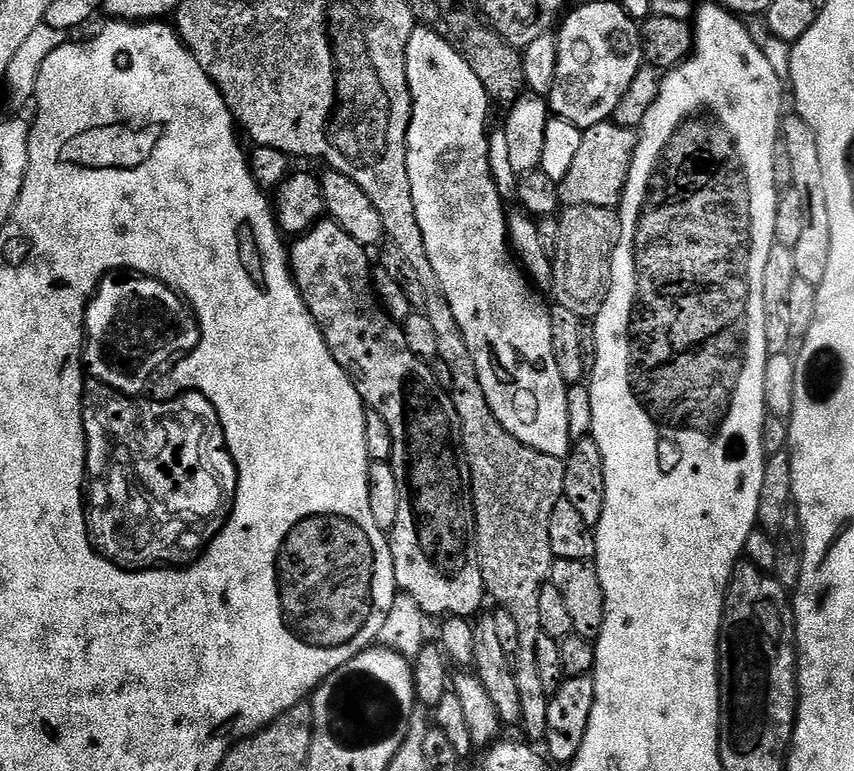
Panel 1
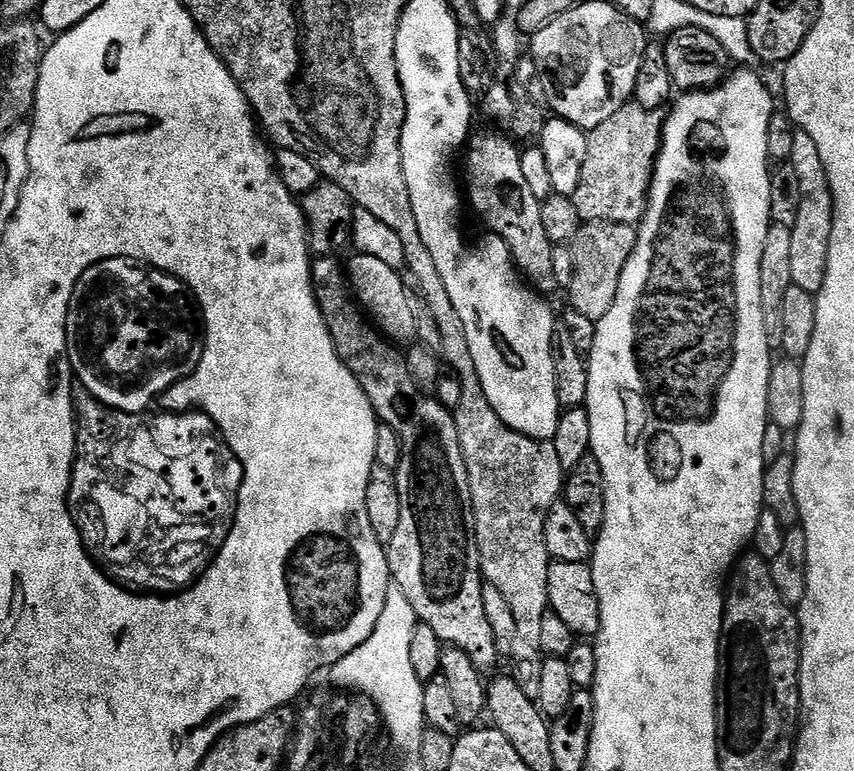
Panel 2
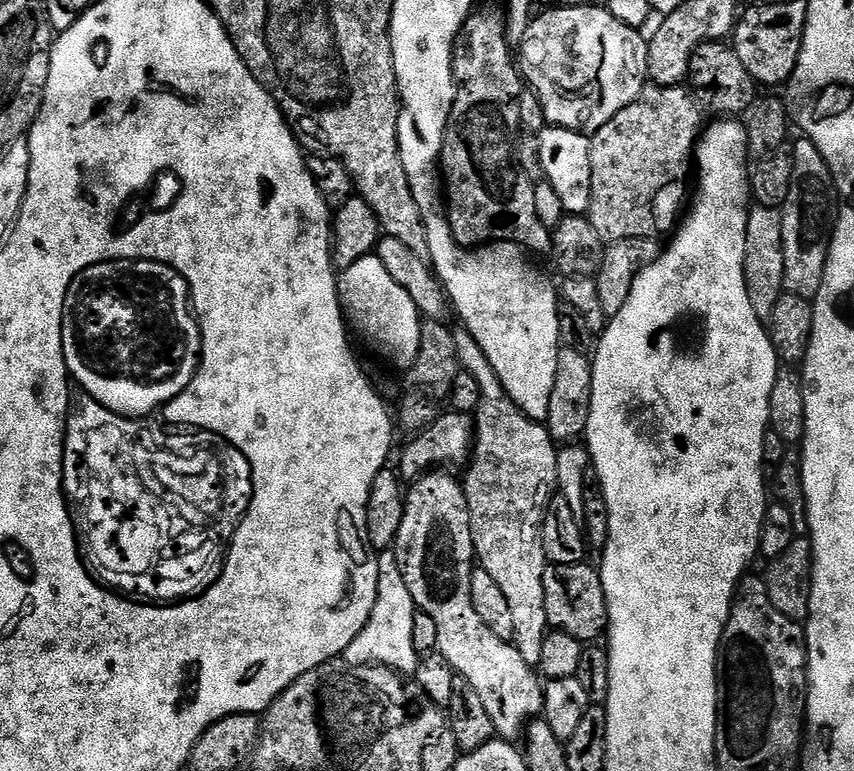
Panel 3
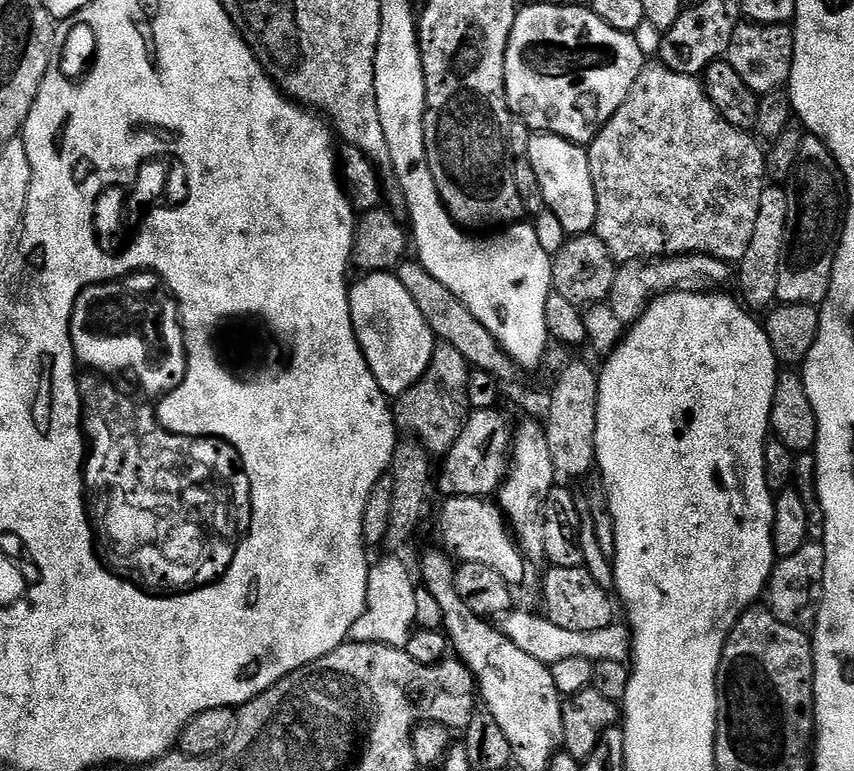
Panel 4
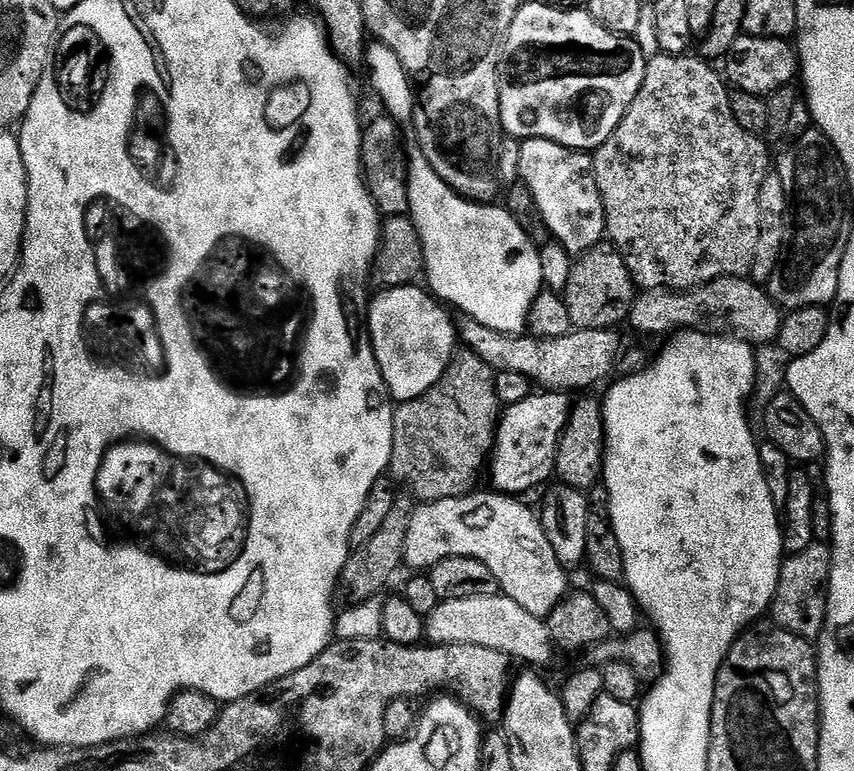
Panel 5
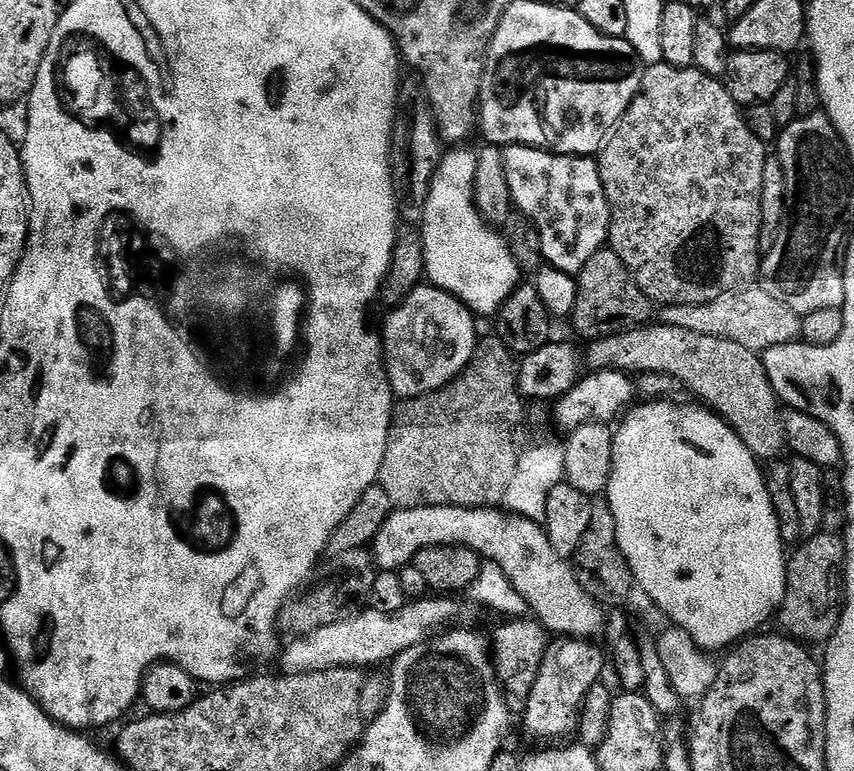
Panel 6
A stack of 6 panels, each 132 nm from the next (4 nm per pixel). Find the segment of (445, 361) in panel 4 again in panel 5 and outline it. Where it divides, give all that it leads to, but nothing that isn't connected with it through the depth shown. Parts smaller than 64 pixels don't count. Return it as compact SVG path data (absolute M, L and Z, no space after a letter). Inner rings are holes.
M467 350L457 351L448 369L422 394L413 400L403 401L394 411L394 442L390 475L397 485L404 484L417 501L445 500L467 496L477 487L480 472L485 471L492 455L492 445L496 443L496 426L500 423L502 405L494 390L496 373L478 354Z

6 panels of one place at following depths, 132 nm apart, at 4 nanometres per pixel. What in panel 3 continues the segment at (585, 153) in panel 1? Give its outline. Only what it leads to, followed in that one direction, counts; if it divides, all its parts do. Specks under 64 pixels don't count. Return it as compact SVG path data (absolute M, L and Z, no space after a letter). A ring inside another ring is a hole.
M646 86L630 106L618 110L606 126L591 137L590 150L590 206L586 213L589 222L598 230L601 241L647 240L656 233L656 199L668 184L668 212L679 217L688 196L688 167L694 164L696 145L702 135L702 109L687 87L662 88Z

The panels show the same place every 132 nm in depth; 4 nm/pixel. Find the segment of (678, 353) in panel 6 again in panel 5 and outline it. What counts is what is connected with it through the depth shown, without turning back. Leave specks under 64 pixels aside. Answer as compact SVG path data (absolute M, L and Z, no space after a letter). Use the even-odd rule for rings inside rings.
M471 318L461 319L458 324L459 343L467 351L478 354L478 358L490 365L493 372L514 370L518 374L526 374L526 378L530 378L537 389L569 394L592 390L595 384L600 384L608 375L613 375L622 351L618 333L619 331L606 328L581 328L568 332L562 338L538 338L531 334L516 335L490 330L490 326L482 326L482 322Z

